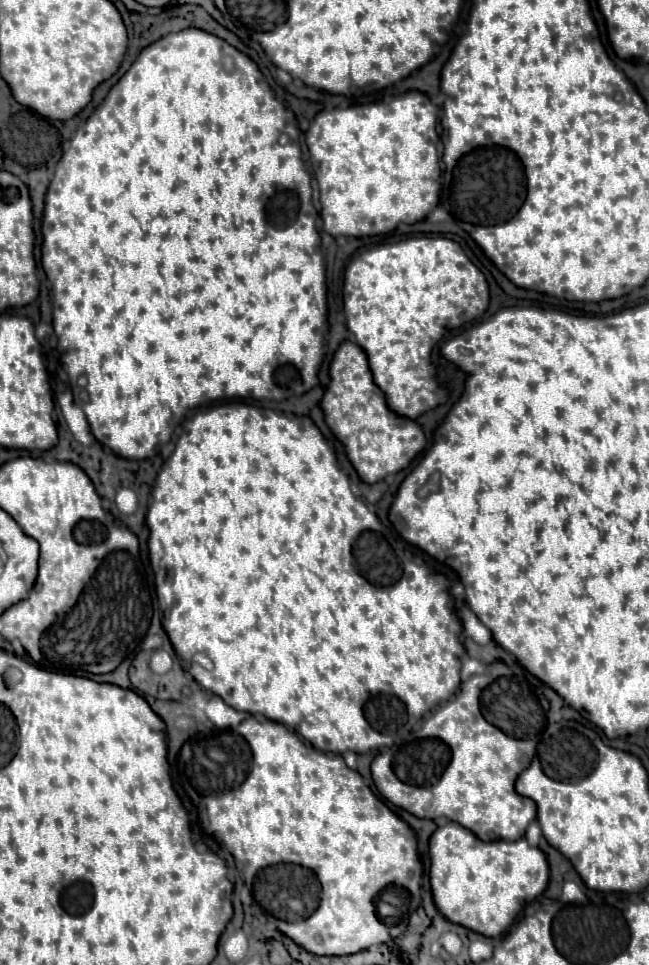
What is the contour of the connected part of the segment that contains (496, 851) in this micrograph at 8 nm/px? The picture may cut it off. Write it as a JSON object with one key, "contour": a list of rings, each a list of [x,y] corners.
{"contour":[[[449,822],[441,828],[437,828],[429,840],[429,854],[431,854],[431,888],[437,910],[451,922],[461,924],[465,928],[471,928],[483,936],[499,936],[507,926],[513,922],[513,918],[525,908],[527,902],[537,898],[549,882],[549,862],[541,848],[529,846],[525,838],[509,842],[509,840],[497,840],[497,842],[483,842],[479,840],[471,830],[463,828],[457,822]]]}

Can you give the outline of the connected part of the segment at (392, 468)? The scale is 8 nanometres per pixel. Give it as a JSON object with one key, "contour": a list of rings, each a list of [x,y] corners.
{"contour":[[[345,342],[331,362],[331,382],[321,400],[327,426],[343,442],[347,456],[359,478],[365,482],[383,480],[387,474],[395,474],[411,464],[411,460],[427,444],[423,428],[405,416],[395,414],[385,400],[381,388],[373,382],[367,354],[355,342]]]}

